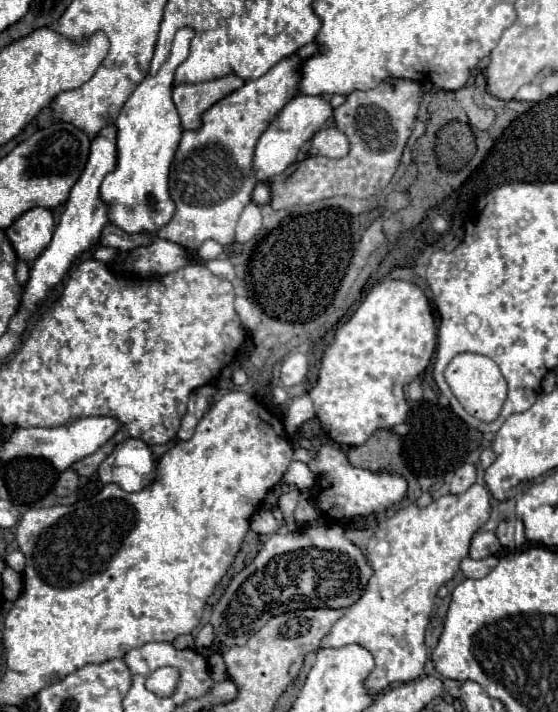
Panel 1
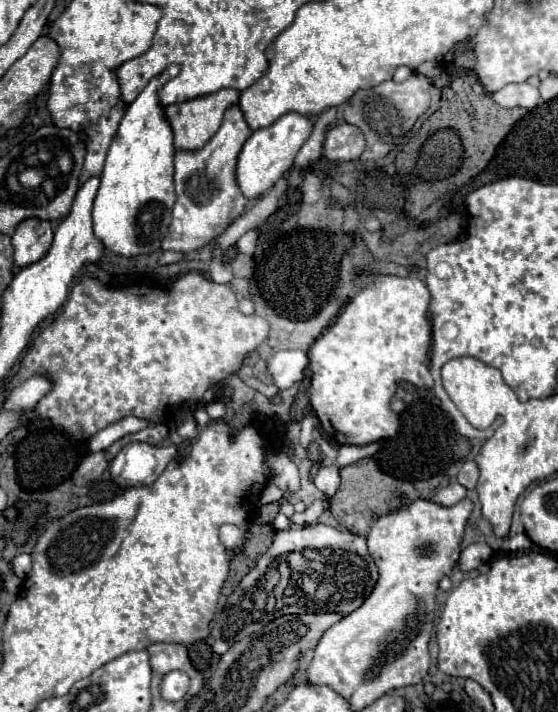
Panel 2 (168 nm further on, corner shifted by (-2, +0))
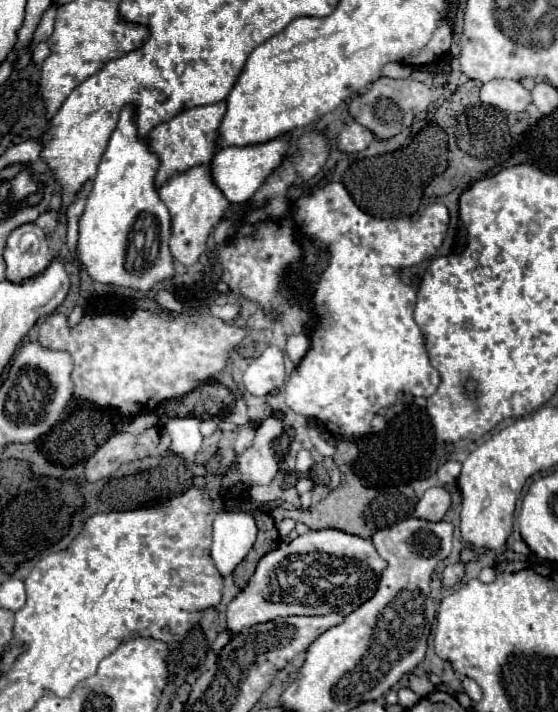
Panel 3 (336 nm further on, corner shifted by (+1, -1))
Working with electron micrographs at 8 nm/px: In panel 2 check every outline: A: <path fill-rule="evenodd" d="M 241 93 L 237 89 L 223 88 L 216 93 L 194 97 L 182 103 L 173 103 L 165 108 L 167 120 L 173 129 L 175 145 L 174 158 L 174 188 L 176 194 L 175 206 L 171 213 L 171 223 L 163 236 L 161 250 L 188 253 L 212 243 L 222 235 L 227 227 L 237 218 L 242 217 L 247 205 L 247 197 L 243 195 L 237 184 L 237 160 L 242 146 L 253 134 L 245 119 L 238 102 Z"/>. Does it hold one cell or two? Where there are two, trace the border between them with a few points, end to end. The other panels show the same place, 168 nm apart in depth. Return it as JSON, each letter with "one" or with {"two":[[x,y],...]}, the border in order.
{"A":{"two":[[237,104],[232,104],[224,112],[218,128],[201,147],[194,150],[176,150]]}}

